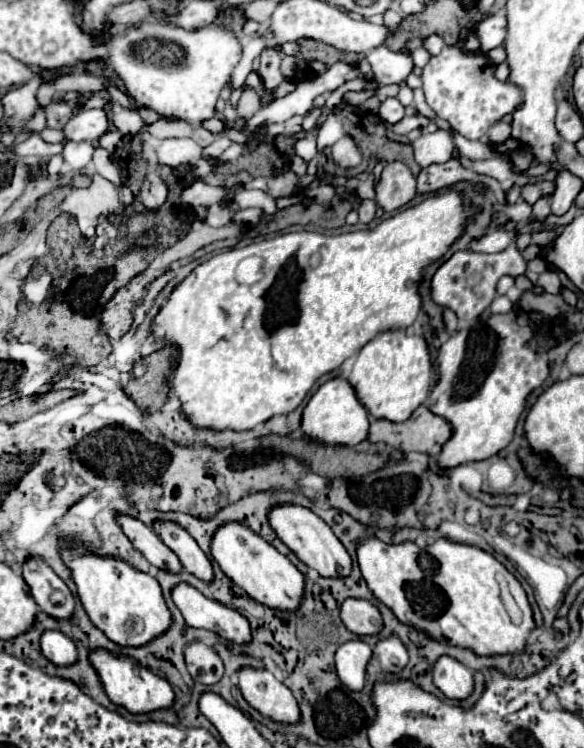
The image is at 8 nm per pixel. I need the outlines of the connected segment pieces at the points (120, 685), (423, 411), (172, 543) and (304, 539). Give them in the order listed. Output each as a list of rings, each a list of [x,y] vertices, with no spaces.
[[[95,650],[95,652],[91,652],[91,664],[95,666],[111,702],[127,708],[131,714],[155,712],[161,708],[169,708],[175,702],[175,692],[173,692],[171,684],[165,678],[143,668],[141,664],[137,664],[131,658],[117,658],[117,656],[109,654],[107,650]]]
[[[419,406],[411,418],[407,422],[387,422],[387,420],[371,420],[369,422],[369,444],[387,444],[403,454],[409,452],[423,452],[427,456],[437,456],[441,452],[441,446],[449,440],[451,436],[451,424],[447,420],[443,420],[441,416],[435,416],[433,412],[429,412],[427,406]]]
[[[157,522],[153,524],[153,530],[161,536],[161,540],[177,554],[183,568],[197,576],[203,582],[213,580],[213,568],[211,560],[205,556],[205,552],[197,546],[197,542],[177,524],[173,522]]]
[[[281,504],[275,506],[269,512],[269,522],[275,534],[297,554],[297,558],[307,564],[309,568],[315,568],[319,576],[323,578],[345,578],[351,574],[353,560],[345,546],[339,542],[339,538],[333,534],[333,530],[311,510],[293,506],[293,504]]]

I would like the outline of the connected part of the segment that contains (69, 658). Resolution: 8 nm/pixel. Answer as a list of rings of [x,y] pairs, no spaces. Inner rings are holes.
[[[47,630],[41,636],[41,652],[55,666],[71,666],[77,662],[77,648],[73,640],[57,630]]]

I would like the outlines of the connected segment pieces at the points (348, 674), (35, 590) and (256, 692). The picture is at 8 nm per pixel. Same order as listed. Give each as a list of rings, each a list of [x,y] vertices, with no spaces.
[[[363,640],[345,642],[335,654],[335,670],[343,686],[349,690],[363,690],[365,686],[365,670],[371,660],[371,646]]]
[[[31,558],[23,564],[23,578],[41,612],[57,620],[73,618],[75,600],[67,584],[41,560]]]
[[[241,668],[239,688],[249,706],[265,718],[281,724],[297,724],[301,720],[301,710],[295,696],[269,670]]]

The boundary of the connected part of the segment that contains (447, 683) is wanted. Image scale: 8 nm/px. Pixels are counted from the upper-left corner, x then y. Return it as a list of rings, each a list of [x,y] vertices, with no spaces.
[[[441,656],[433,664],[433,682],[451,700],[465,700],[475,686],[473,670],[449,656]]]

